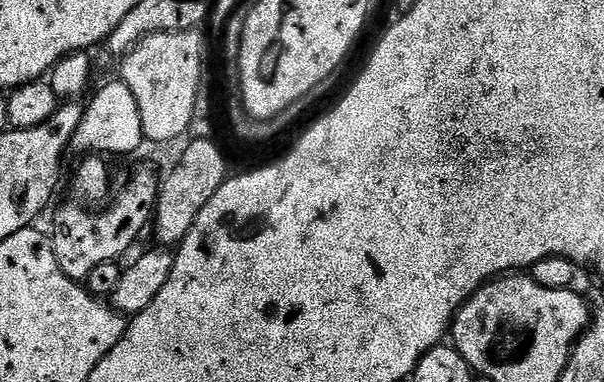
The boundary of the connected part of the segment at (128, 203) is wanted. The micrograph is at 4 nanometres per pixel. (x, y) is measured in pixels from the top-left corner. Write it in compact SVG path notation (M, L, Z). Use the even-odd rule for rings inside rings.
M138 168L131 174L130 181L123 186L122 193L113 197L114 208L107 212L87 210L77 203L64 205L54 216L54 232L52 231L56 262L60 262L60 270L64 270L68 278L85 282L88 274L96 270L96 266L109 260L121 261L121 256L137 242L138 235L145 228L147 231L156 212L159 187L160 176L150 168Z

